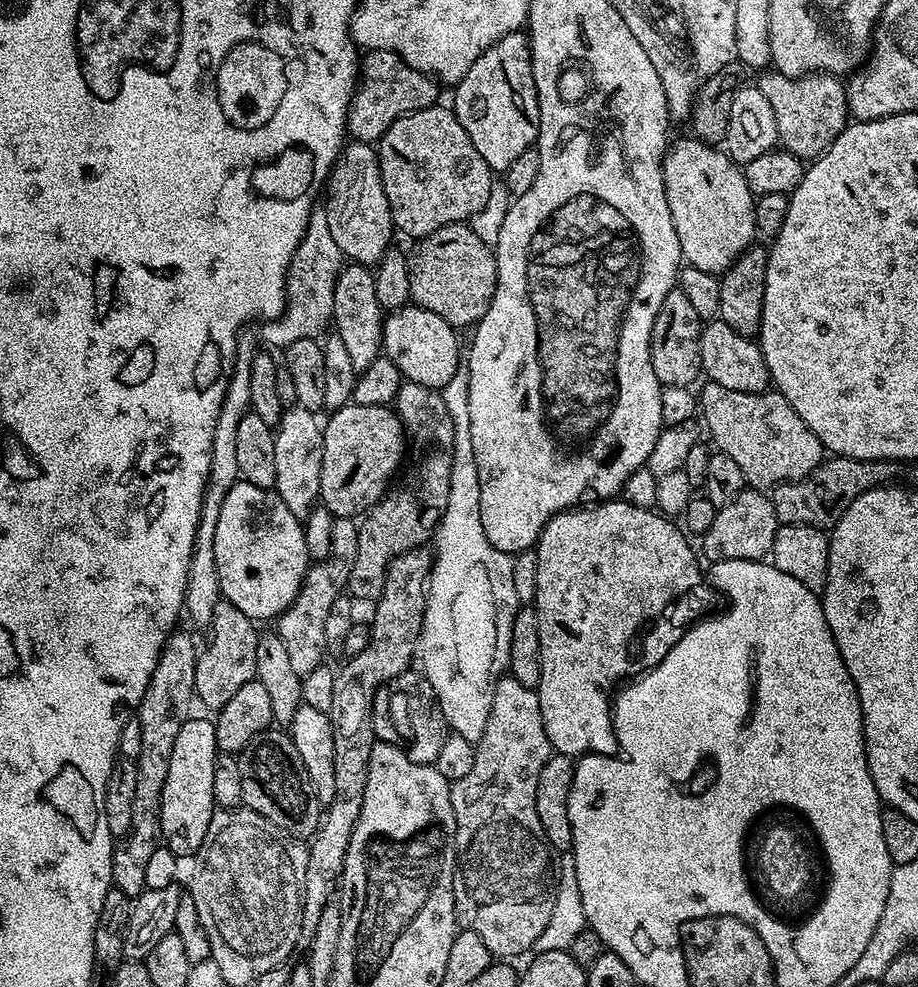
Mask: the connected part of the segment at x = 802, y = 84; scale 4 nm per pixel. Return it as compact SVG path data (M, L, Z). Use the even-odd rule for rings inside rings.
M775 70L761 71L759 76L758 87L762 94L766 94L766 102L770 102L774 110L774 122L778 122L779 143L783 151L794 154L799 160L811 162L848 127L848 93L837 77L831 74L795 77Z

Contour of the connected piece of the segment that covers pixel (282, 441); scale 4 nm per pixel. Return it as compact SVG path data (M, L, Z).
M295 406L281 415L280 423L274 428L274 490L286 502L286 510L301 518L308 517L320 499L324 430L316 416L311 408Z

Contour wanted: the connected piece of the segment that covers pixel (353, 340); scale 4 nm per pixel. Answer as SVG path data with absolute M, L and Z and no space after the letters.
M345 263L340 269L334 286L334 332L342 338L342 346L346 346L346 355L350 358L350 366L354 366L357 374L366 370L370 362L381 355L384 339L385 313L376 297L376 278L371 267L362 264Z

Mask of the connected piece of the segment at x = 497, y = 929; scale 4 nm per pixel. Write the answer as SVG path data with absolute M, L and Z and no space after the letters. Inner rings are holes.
M504 674L491 689L492 705L486 718L486 730L482 730L482 738L474 746L474 766L470 766L466 778L451 781L456 819L452 893L459 923L476 932L493 957L512 958L508 956L520 956L535 945L554 910L558 864L546 834L542 834L536 805L538 774L542 774L542 766L554 755L554 749L546 738L540 694L536 688L522 686L522 682L510 674Z

